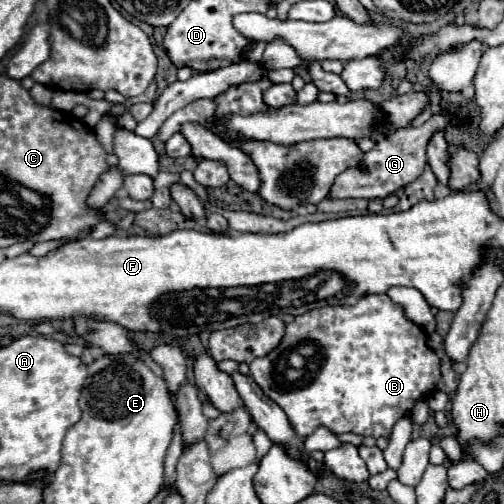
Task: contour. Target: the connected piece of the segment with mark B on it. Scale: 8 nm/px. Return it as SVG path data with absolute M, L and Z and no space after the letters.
M373 294L373 296L363 296L355 306L325 306L325 308L309 310L309 312L297 316L291 324L287 324L287 330L285 330L285 336L283 336L281 344L273 352L269 352L269 354L265 354L265 356L261 356L261 358L251 362L251 378L265 392L265 396L269 396L275 404L279 404L283 408L283 412L287 414L291 426L295 428L295 432L301 438L307 438L319 426L325 426L333 434L355 432L355 434L361 434L361 436L373 436L373 438L381 438L383 436L383 438L389 438L395 422L405 418L405 416L409 416L411 408L415 406L415 402L419 398L425 398L425 396L435 392L437 382L441 380L441 364L439 364L437 354L427 346L427 334L423 332L423 328L417 328L417 324L411 322L405 316L403 306L395 304L387 294Z

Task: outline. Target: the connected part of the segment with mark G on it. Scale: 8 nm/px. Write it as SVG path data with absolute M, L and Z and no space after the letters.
M431 116L423 126L413 128L413 126L405 126L393 134L389 134L387 138L377 140L375 148L367 154L363 154L363 160L357 168L347 168L345 172L341 172L337 176L337 180L333 182L333 188L329 190L329 198L365 198L365 200L373 200L373 198L385 198L393 192L397 192L399 188L403 188L405 184L413 182L415 178L421 176L425 164L427 164L427 156L425 156L425 148L427 142L431 140L435 130L443 130L445 124L455 122L455 116Z

